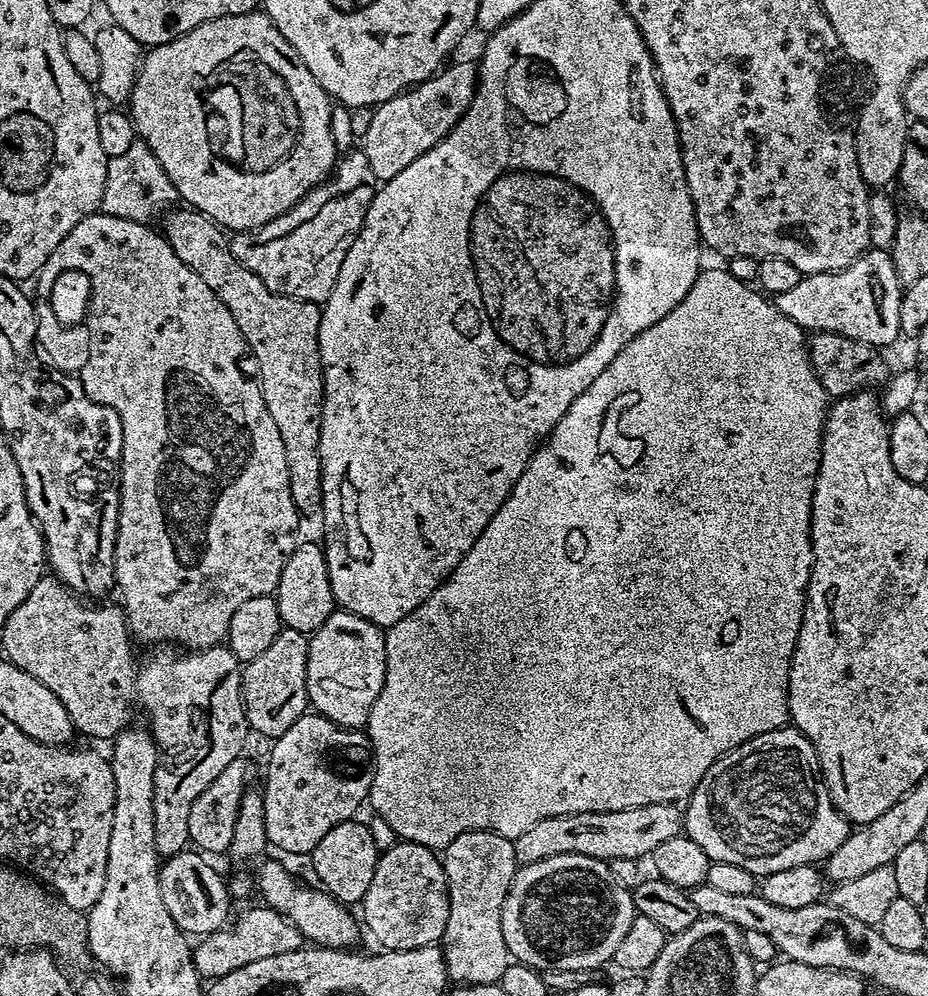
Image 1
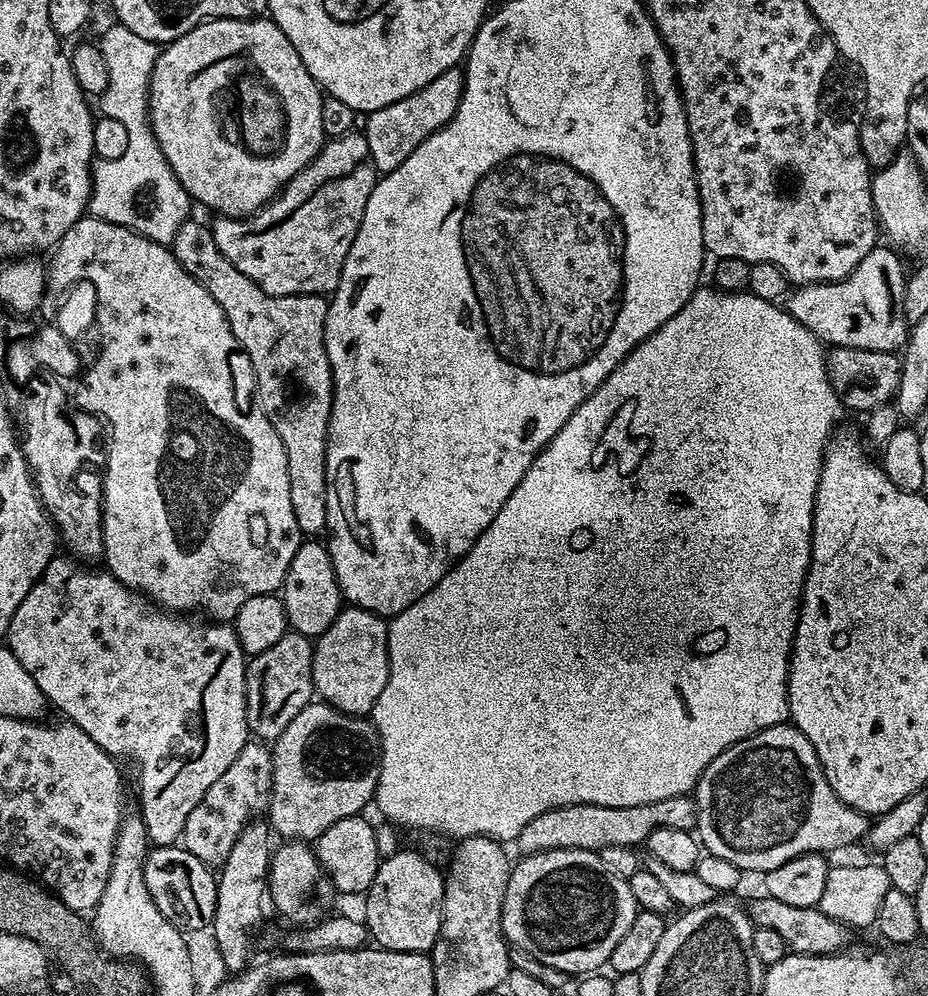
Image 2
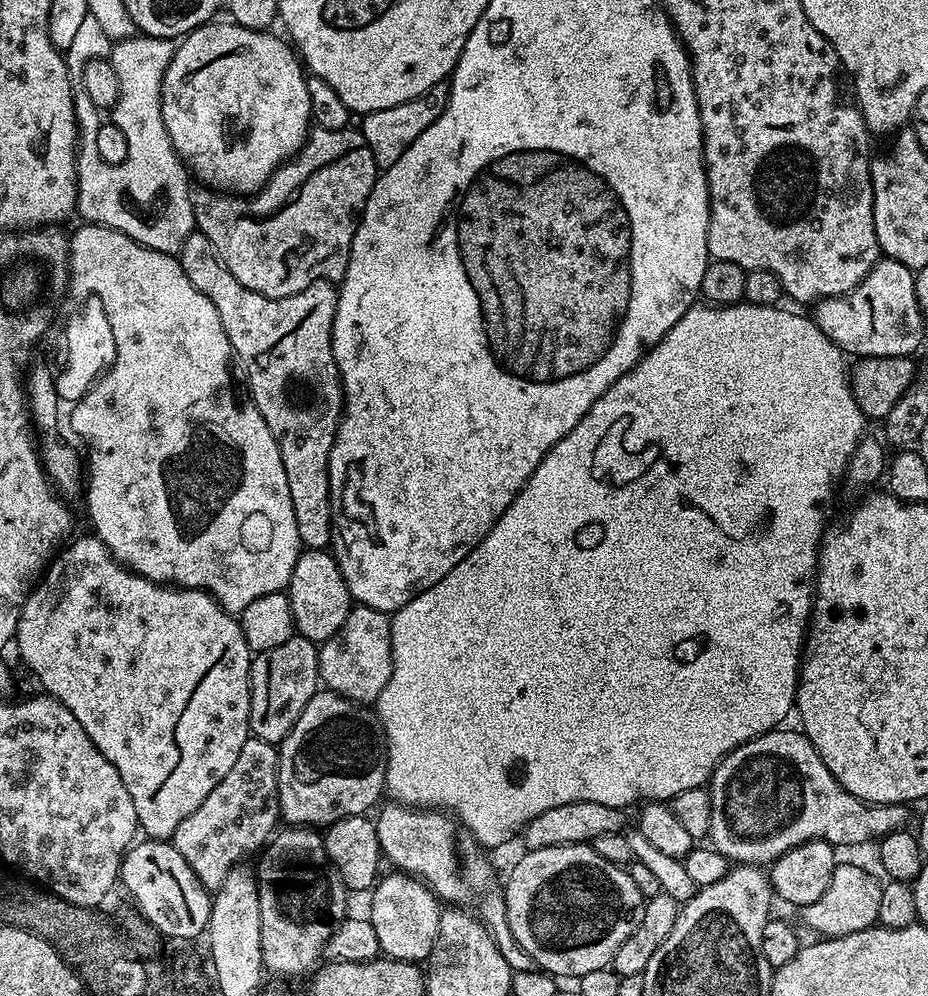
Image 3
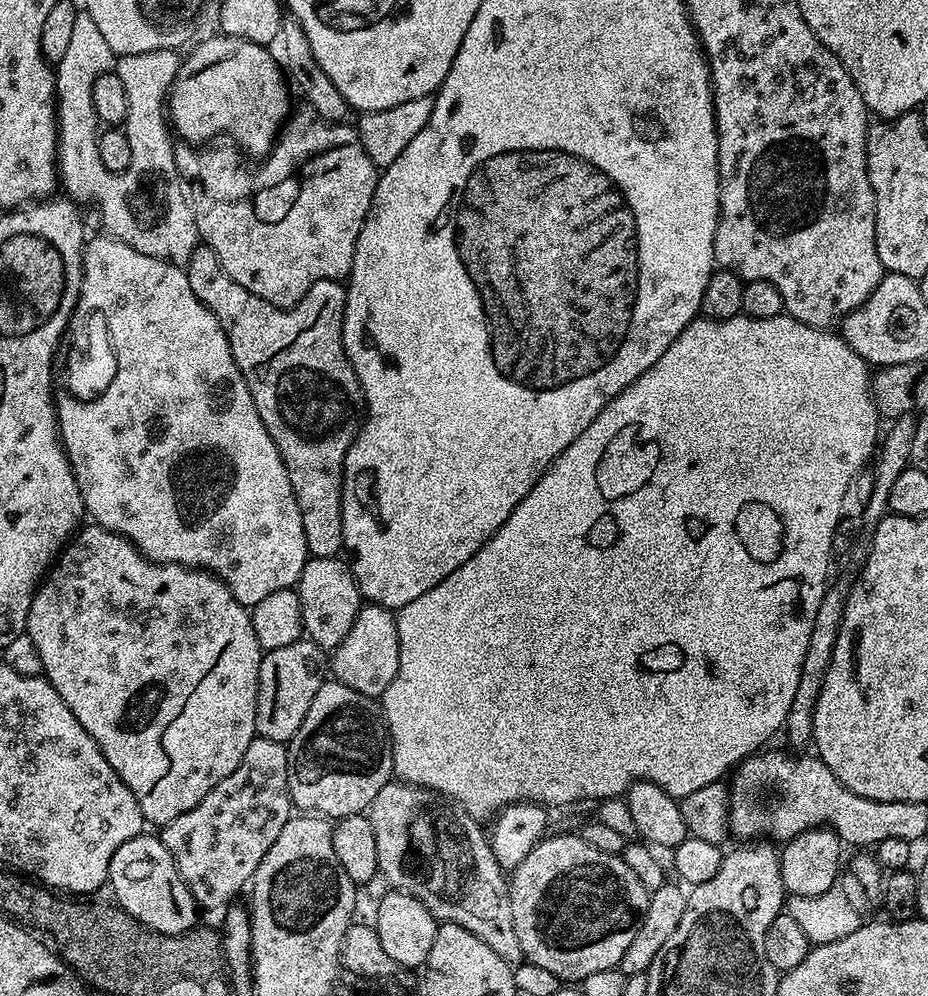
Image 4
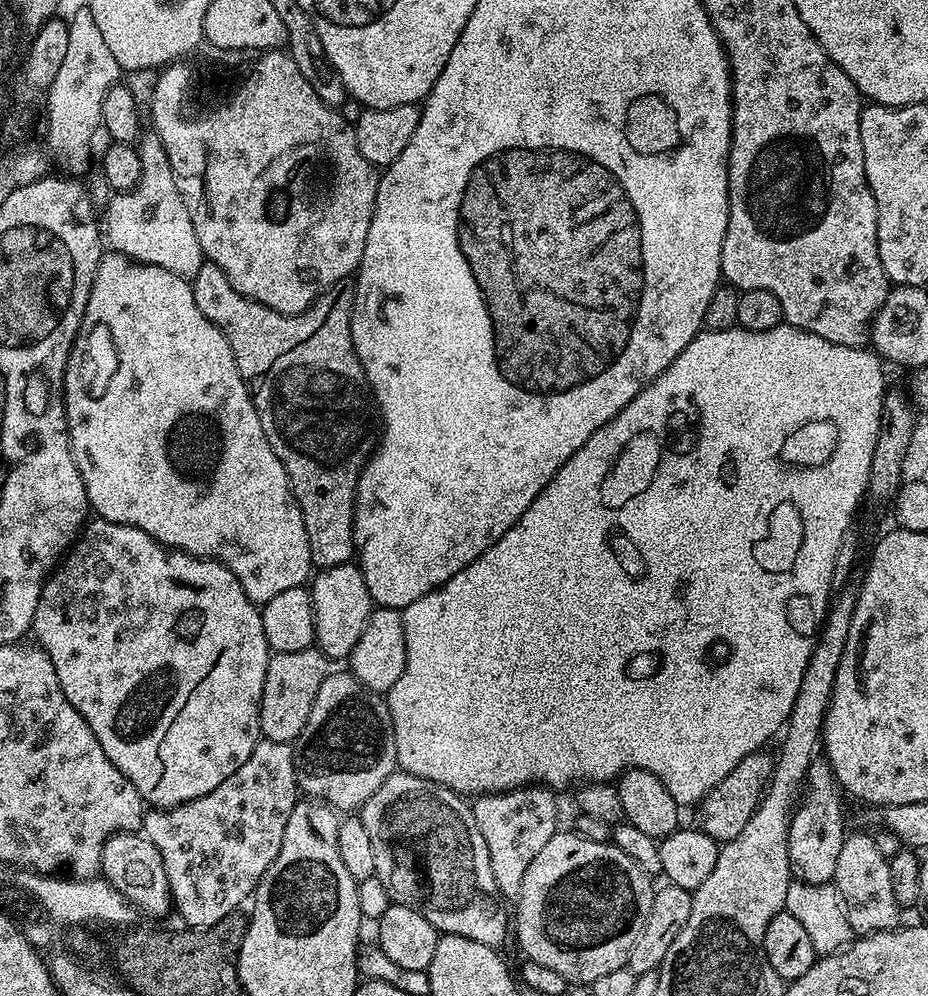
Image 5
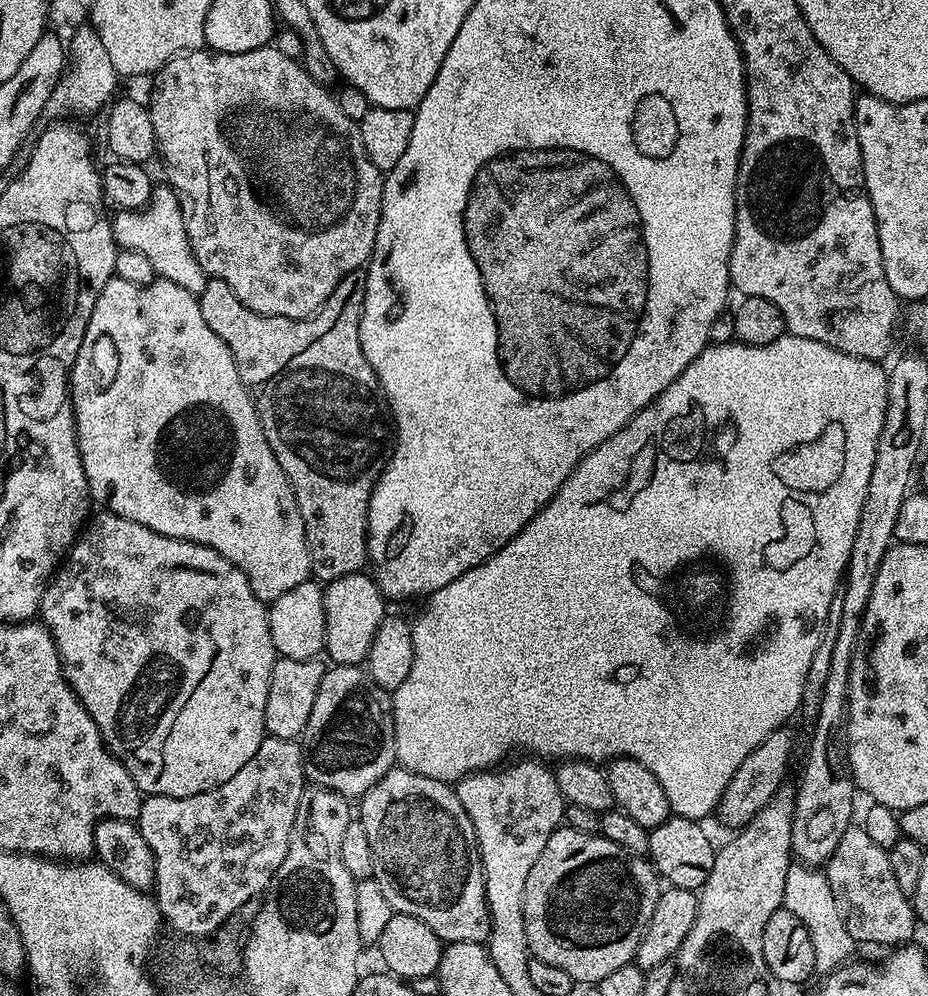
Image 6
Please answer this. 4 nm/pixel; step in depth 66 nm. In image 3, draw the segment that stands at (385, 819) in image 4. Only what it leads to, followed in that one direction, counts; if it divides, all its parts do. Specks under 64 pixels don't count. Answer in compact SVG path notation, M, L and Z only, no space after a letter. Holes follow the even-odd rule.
M388 802L388 805L384 809L382 808L375 813L374 819L383 859L387 863L389 860L393 869L409 876L415 876L416 879L427 884L428 889L436 895L437 900L445 905L471 910L479 916L481 922L486 926L490 938L494 938L494 946L498 946L498 954L502 954L502 958L506 958L506 962L513 972L536 969L534 958L530 958L530 954L526 954L526 950L522 950L522 946L518 946L514 934L510 934L510 922L506 922L506 898L501 877L499 880L495 876L487 858L484 857L485 849L476 841L475 836L455 816L442 810L413 808L395 802Z

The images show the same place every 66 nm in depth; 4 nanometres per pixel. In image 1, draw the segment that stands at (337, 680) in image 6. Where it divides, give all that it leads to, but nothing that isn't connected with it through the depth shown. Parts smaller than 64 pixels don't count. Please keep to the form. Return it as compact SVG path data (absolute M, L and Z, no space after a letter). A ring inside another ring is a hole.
M305 714L298 718L298 722L294 722L294 726L290 726L290 730L286 730L286 734L275 737L271 741L272 753L268 756L268 773L264 776L264 784L262 783L262 791L264 794L264 805L266 806L266 834L268 835L268 843L274 849L281 848L284 852L293 852L294 855L311 854L314 846L318 846L318 842L322 842L322 837L328 833L334 826L338 826L342 822L353 819L357 815L356 811L360 807L365 807L368 791L372 785L372 745L368 743L368 737L363 731L354 728L343 728L334 722L327 720L325 716L315 714Z

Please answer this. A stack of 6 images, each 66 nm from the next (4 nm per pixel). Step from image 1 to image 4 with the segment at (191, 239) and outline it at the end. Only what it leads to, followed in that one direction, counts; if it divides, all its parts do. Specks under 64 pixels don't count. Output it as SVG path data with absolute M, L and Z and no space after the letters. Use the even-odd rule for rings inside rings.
M197 243L186 265L190 290L218 318L228 339L234 362L248 383L254 406L270 434L278 454L286 466L294 498L302 514L302 530L306 530L309 557L340 556L342 538L342 486L344 485L344 456L356 440L364 395L358 376L348 361L342 338L342 322L346 314L347 287L340 280L319 280L292 308L279 308L258 294L250 294L246 286L238 286L218 262L218 254L206 243Z

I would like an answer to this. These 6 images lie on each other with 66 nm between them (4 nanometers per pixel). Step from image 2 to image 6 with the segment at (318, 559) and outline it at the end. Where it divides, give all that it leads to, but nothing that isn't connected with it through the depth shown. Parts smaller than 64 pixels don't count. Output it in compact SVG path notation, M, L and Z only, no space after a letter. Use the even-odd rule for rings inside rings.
M361 570L346 574L337 580L327 581L324 589L324 610L326 634L324 635L324 652L333 665L363 665L368 659L368 651L374 642L374 634L386 615L386 597L380 593L375 579Z

